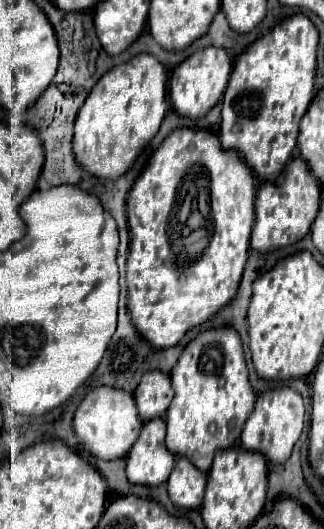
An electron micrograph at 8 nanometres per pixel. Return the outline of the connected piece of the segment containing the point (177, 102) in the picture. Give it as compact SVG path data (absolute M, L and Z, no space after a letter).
M207 47L207 49L193 53L179 67L175 67L171 75L169 95L171 95L171 105L175 113L181 117L189 117L189 119L205 117L223 99L225 87L229 83L229 75L231 75L231 59L227 57L223 49Z

